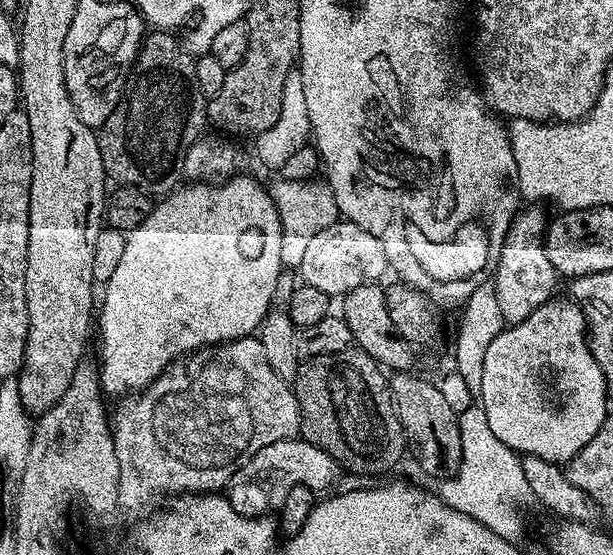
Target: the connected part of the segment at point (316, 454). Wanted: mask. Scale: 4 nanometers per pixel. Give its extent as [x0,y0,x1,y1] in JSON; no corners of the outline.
[228,437,340,516]

